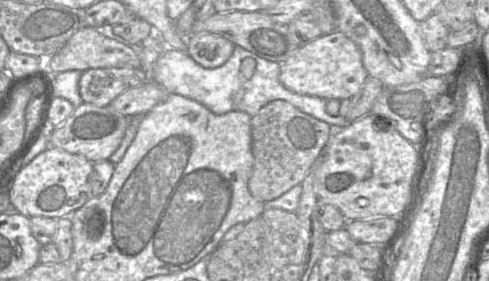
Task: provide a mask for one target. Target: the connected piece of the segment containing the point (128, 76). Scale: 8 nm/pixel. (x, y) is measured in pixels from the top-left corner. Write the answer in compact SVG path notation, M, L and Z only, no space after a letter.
M92 68L82 72L78 89L83 102L104 107L124 91L145 82L141 68Z

